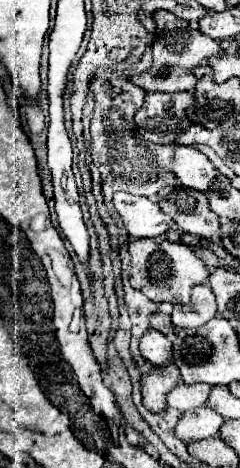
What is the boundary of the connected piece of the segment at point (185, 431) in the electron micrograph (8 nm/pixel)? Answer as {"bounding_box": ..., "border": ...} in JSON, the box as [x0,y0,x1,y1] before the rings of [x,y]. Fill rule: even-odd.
{"bounding_box":[174,406,224,442],"border":[[[202,406],[196,408],[192,412],[186,412],[178,426],[174,428],[174,434],[182,440],[182,442],[194,442],[194,440],[202,440],[202,438],[220,438],[220,426],[224,424],[224,418],[220,414],[216,414],[212,408]]]}

